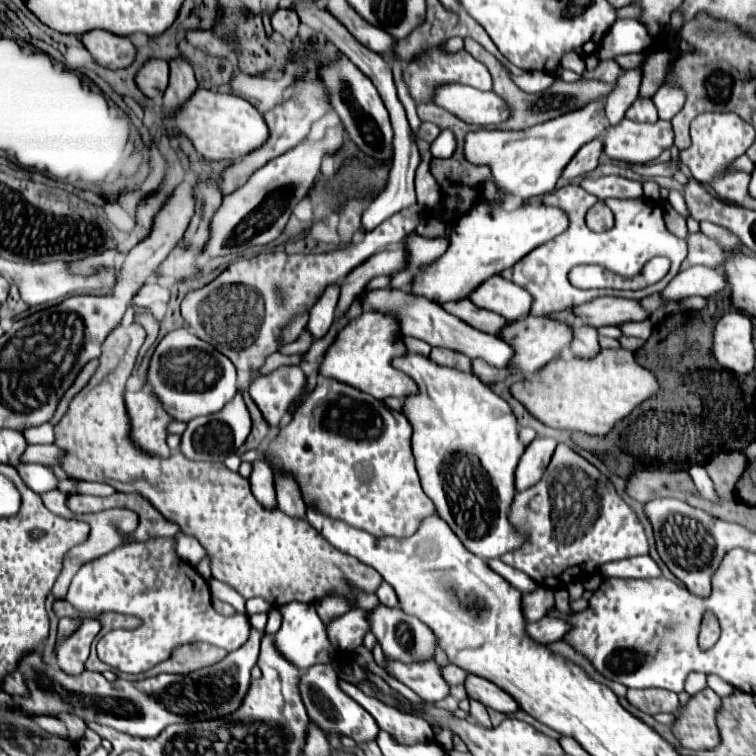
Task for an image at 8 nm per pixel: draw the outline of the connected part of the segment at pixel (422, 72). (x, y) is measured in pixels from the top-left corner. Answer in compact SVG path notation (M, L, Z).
M441 49L426 51L423 56L418 59L412 59L405 65L403 77L405 77L407 85L409 85L411 97L417 103L429 103L431 97L433 97L435 87L445 85L445 83L461 83L461 85L471 85L471 87L483 89L483 91L491 91L489 69L483 63L479 63L477 59L473 59L467 51L459 51L455 55L447 55Z

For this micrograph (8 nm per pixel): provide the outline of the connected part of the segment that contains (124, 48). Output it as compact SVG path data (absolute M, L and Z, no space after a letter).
M103 29L83 33L81 43L93 55L93 59L107 69L127 67L135 59L135 47L129 37L121 37Z

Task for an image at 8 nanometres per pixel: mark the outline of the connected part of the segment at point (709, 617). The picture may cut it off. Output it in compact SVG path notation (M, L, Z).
M707 611L704 614L700 631L699 631L699 647L703 649L711 649L719 639L719 623L716 617Z

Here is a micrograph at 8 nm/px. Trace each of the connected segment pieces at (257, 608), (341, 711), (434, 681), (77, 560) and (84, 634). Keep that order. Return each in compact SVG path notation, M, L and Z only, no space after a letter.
M255 597L255 599L249 599L249 601L247 601L247 611L249 611L249 615L263 613L263 611L269 611L269 609L271 609L271 605L269 605L265 599Z
M313 665L311 669L301 671L299 691L311 723L323 729L327 735L345 735L351 737L355 743L373 741L377 737L379 727L375 719L371 719L371 715L367 715L367 711L363 711L363 707L355 703L355 699L347 699L347 695L339 691L339 677L331 665Z
M387 659L385 669L427 703L437 703L449 693L449 685L441 677L439 665L431 659L427 663L395 663Z
M107 509L107 511L99 511L99 513L91 513L91 515L73 515L73 513L67 513L65 517L77 517L77 519L87 521L91 525L91 531L89 531L87 541L71 547L71 551L63 557L63 567L61 567L59 577L57 577L57 581L53 585L53 591L51 591L55 595L55 599L65 599L69 583L71 583L73 575L79 571L79 567L83 563L87 563L91 559L97 559L97 557L105 555L107 551L113 551L115 547L123 545L121 533L131 533L137 527L137 515L135 515L135 511L129 511L129 509Z
M83 621L73 635L65 637L57 647L55 647L55 659L57 665L67 671L67 673L81 673L83 663L89 657L89 647L95 635L99 633L101 625L97 621Z

